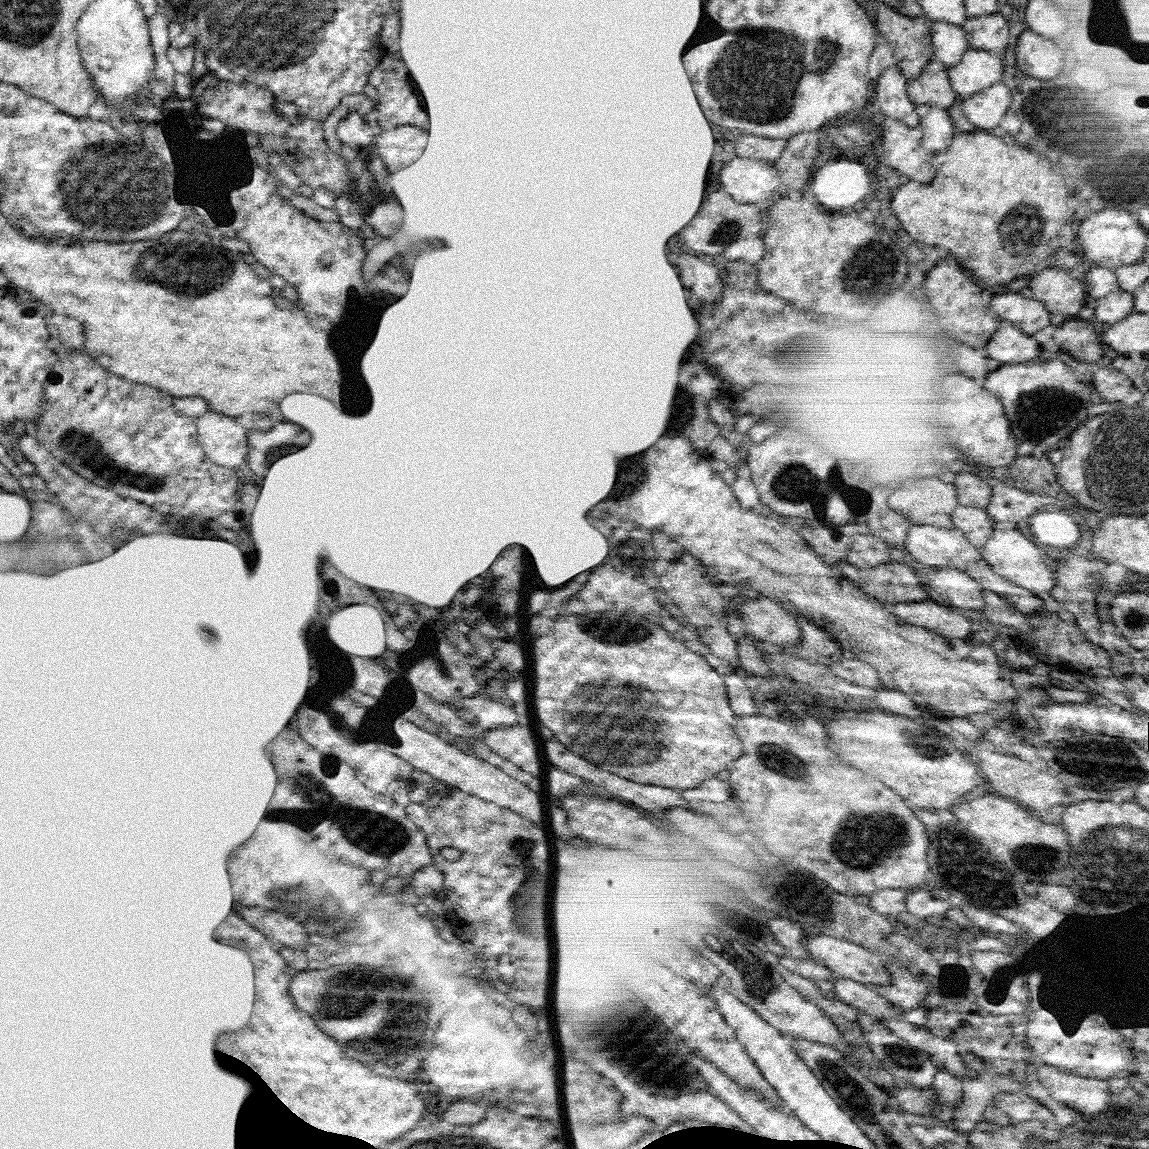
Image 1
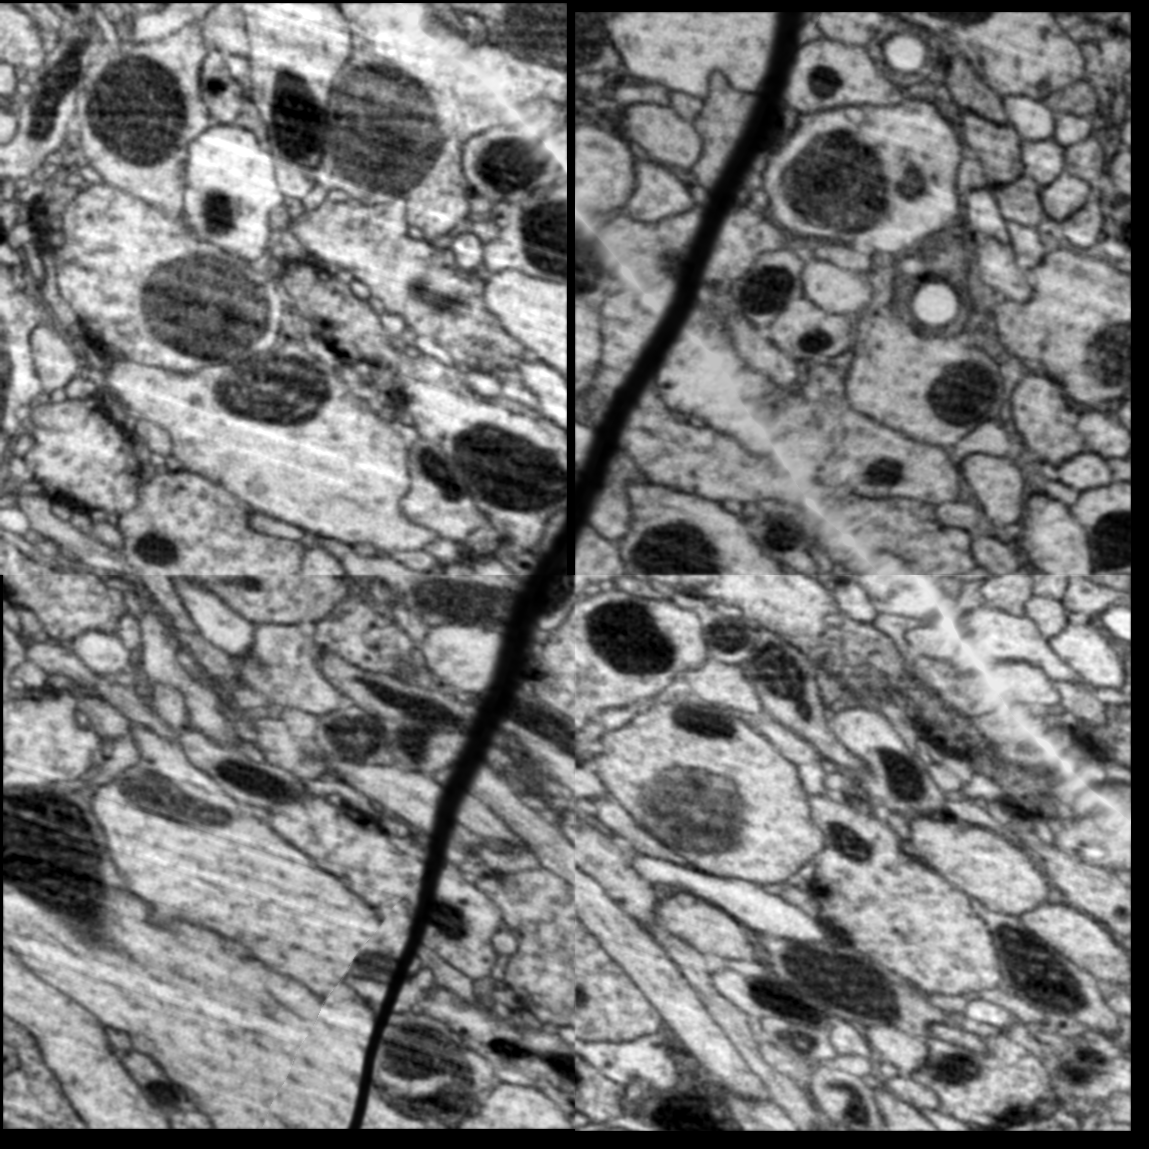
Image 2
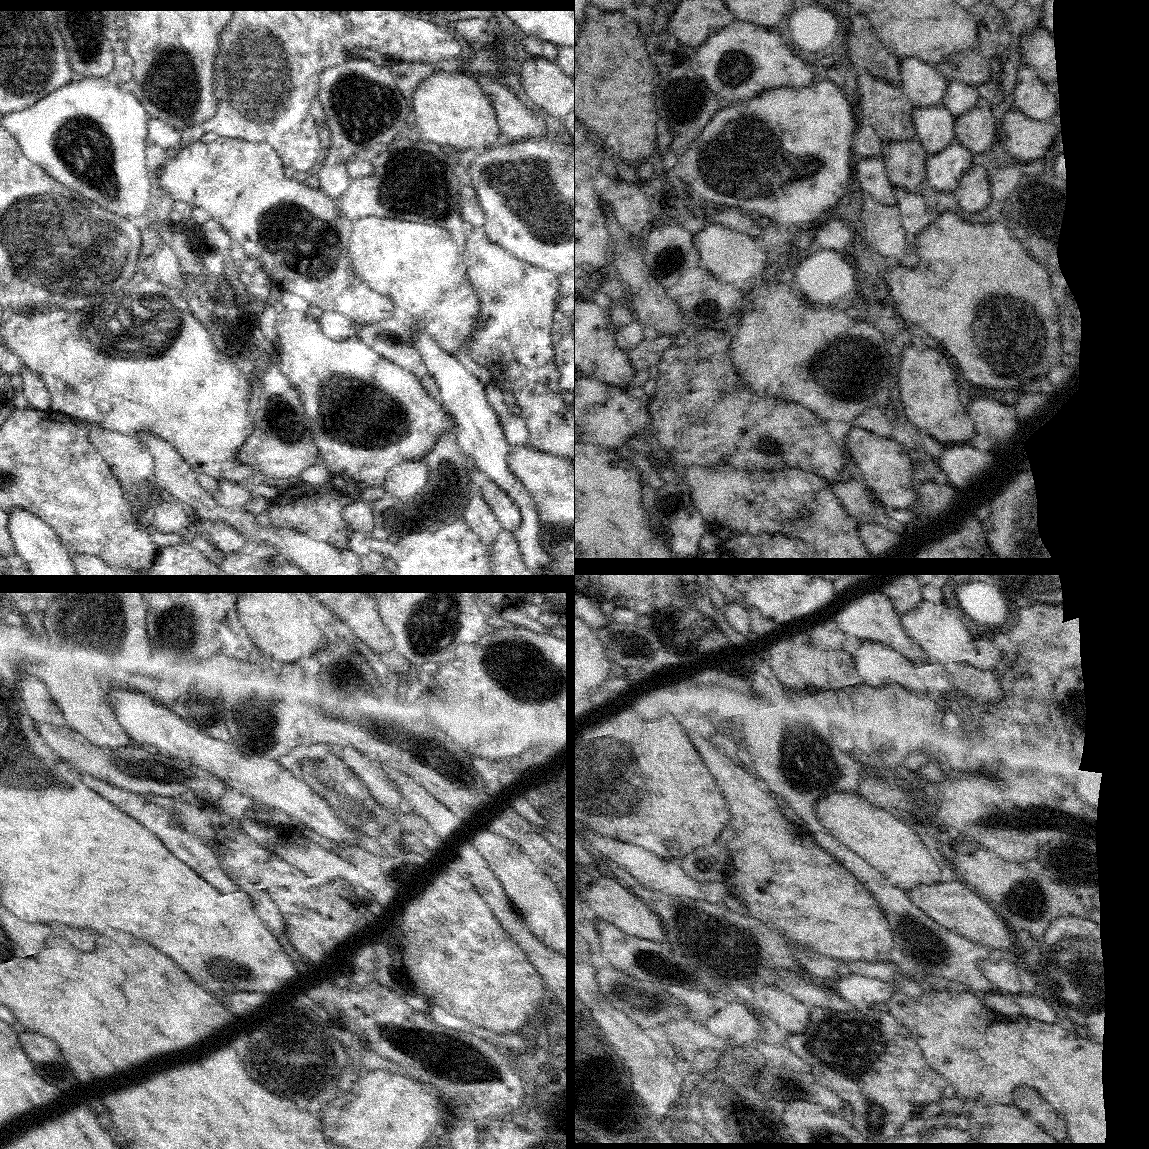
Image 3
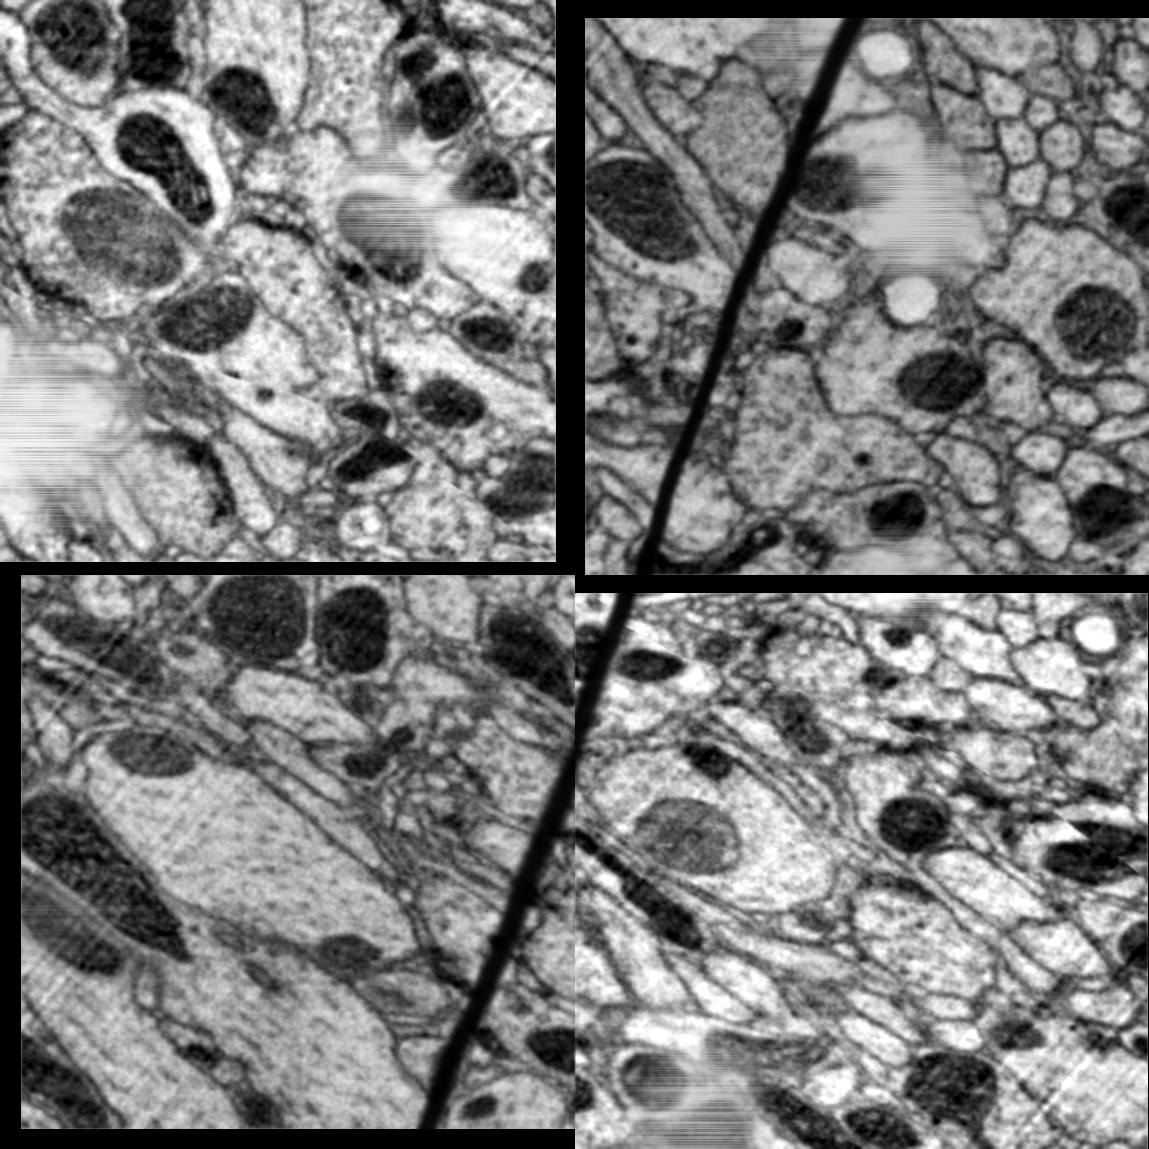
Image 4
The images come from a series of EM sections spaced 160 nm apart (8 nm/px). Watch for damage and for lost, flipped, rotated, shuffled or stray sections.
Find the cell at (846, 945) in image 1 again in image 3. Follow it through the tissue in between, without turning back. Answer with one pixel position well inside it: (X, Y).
(792, 1014)

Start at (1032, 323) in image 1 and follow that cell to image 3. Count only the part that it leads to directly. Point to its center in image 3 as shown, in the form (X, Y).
(999, 423)

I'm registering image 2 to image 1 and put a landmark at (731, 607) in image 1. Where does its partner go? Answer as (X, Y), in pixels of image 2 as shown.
(819, 696)

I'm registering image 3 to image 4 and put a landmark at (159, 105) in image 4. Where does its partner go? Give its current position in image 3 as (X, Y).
(86, 115)

